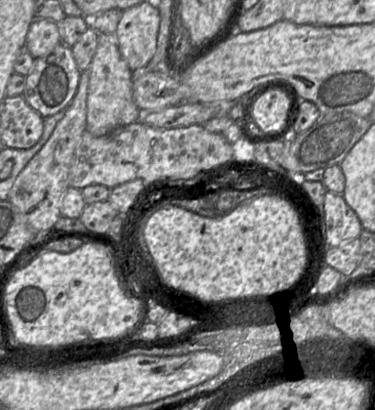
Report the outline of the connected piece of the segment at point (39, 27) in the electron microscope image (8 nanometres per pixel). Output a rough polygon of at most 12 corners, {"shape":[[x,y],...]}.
{"shape":[[34,19],[25,50],[35,59],[62,43],[59,24]]}

